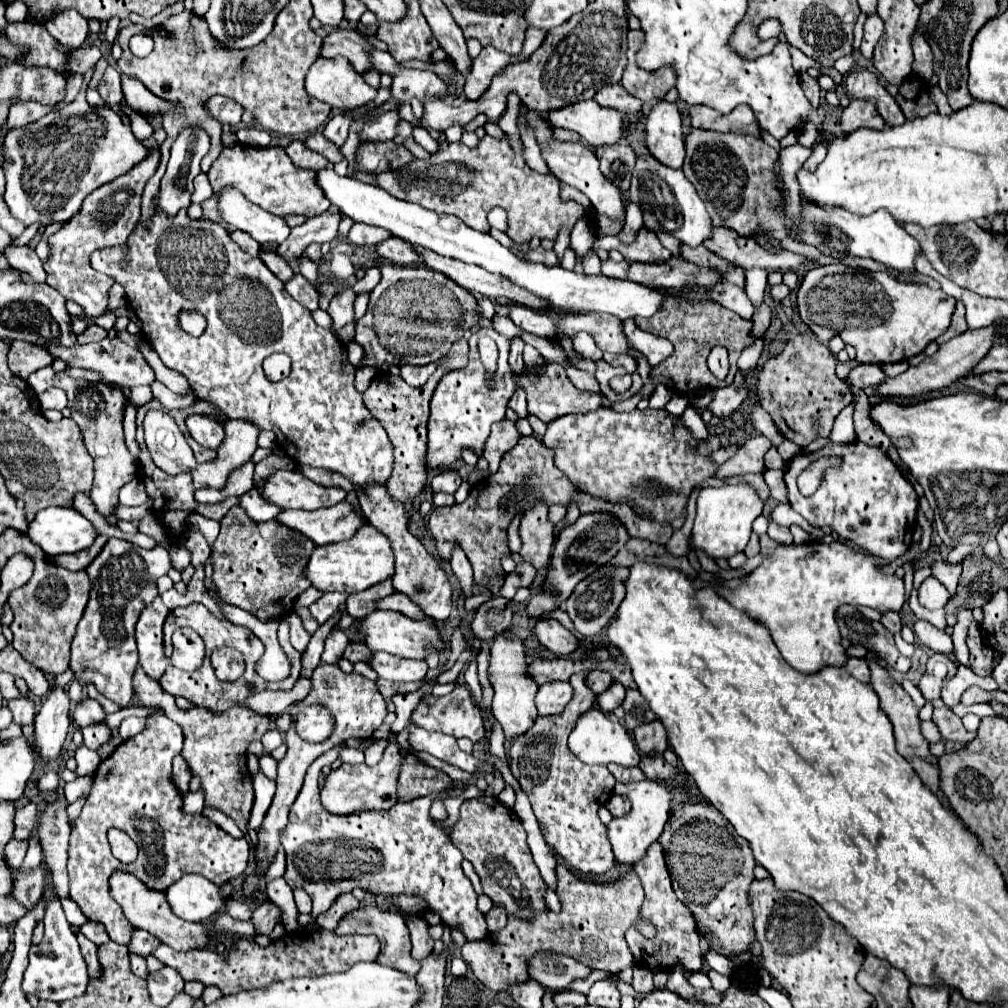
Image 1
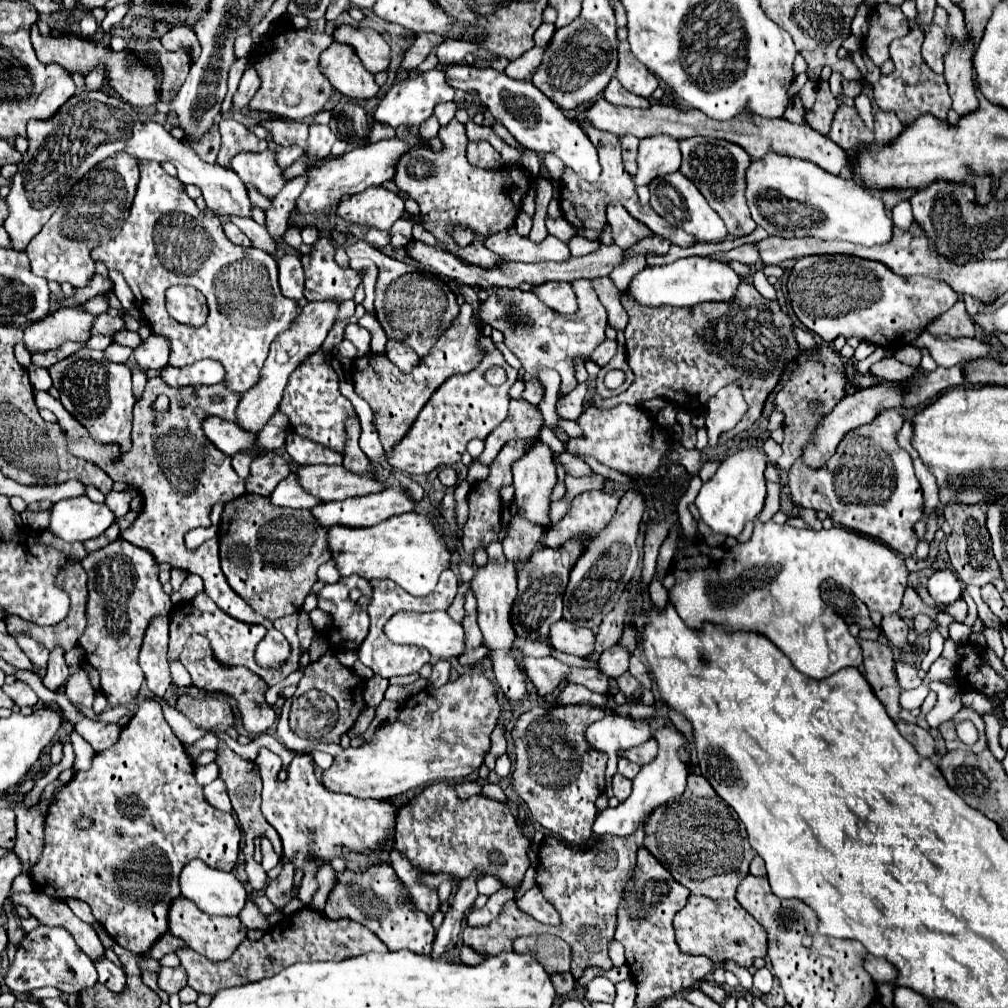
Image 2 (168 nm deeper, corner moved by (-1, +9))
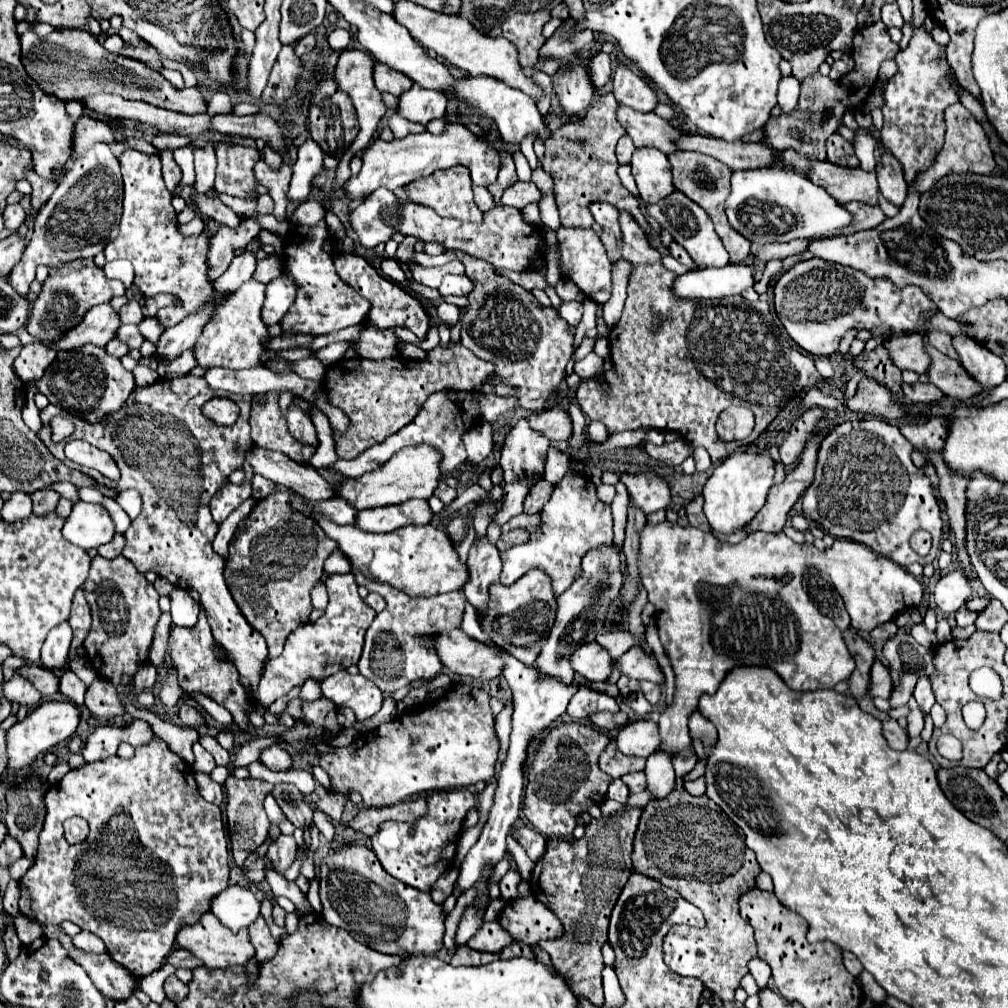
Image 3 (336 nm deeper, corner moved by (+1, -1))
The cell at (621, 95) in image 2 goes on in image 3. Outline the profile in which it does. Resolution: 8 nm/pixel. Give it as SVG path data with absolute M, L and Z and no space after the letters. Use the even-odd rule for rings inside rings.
M619 103L619 123L625 127L627 135L637 147L657 147L665 155L675 151L673 139L679 135L679 129L671 127L669 121L657 117L655 113L639 113Z

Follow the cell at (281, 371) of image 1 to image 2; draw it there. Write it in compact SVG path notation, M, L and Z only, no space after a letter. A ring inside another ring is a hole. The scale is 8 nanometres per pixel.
M325 301L325 303L307 303L301 313L297 315L297 319L293 321L293 325L281 333L273 343L271 343L271 351L269 357L259 373L259 381L257 385L253 385L249 391L243 393L241 403L237 407L237 423L241 427L245 427L247 431L261 431L263 425L271 419L271 415L277 411L281 399L283 399L283 389L289 381L289 375L309 357L313 355L321 343L325 341L329 329L335 323L335 315L339 311L339 305L333 301Z

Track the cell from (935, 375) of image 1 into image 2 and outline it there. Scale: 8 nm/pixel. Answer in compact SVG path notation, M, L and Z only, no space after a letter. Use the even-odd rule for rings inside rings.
M885 381L885 383L877 385L877 387L869 387L869 389L865 389L865 391L855 391L855 393L851 393L851 395L845 395L845 397L837 403L837 407L817 423L813 435L809 437L807 445L803 447L803 455L801 455L803 463L805 463L807 467L811 467L811 469L823 467L823 465L827 463L827 459L835 453L839 441L843 439L843 435L845 435L847 431L851 431L851 429L855 429L855 427L861 427L861 425L865 425L865 423L871 423L873 417L877 417L883 409L893 409L893 407L901 407L901 383Z

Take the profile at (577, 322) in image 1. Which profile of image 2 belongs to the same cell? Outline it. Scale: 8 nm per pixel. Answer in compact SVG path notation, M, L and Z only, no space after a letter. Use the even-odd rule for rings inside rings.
M579 279L579 281L573 281L573 287L579 299L579 311L573 315L563 315L549 309L531 291L521 291L511 287L485 289L487 299L481 303L479 323L489 325L491 329L497 329L503 333L503 343L523 365L523 371L525 371L523 397L531 401L533 405L539 405L545 393L537 377L541 369L555 369L561 375L559 395L567 395L569 391L577 387L577 381L573 375L573 357L575 355L589 357L593 349L597 347L597 343L605 339L605 307L597 299L597 293L593 291L591 281Z

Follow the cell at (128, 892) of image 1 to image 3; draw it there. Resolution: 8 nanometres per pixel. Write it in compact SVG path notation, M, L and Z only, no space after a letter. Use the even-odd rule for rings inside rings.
M203 913L203 917L199 917L195 925L183 925L183 929L177 933L177 945L181 949L187 949L191 955L201 959L205 967L211 967L211 969L227 969L231 965L245 965L249 957L255 955L247 929L233 933L231 929L221 925L221 921L213 913Z

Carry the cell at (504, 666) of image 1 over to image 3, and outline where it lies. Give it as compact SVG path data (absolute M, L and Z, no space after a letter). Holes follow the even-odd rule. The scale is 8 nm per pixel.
M487 537L477 539L471 545L467 569L471 579L465 585L465 597L473 607L477 607L479 613L483 613L489 601L489 587L497 583L501 575L501 555L497 547L487 541Z

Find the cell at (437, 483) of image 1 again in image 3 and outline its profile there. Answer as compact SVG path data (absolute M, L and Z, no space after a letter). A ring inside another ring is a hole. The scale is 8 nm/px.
M441 481L441 483L439 483L439 487L435 489L435 495L437 495L445 505L449 505L449 503L457 497L457 491L455 491L453 487L449 487L445 481Z

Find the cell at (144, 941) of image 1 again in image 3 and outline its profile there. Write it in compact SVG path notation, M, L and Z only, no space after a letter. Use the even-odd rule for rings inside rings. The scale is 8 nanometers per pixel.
M175 949L175 951L171 951L171 953L167 955L165 963L173 965L173 967L183 967L183 969L195 969L195 967L203 965L197 957L193 957L193 955L191 955L189 951L185 951L185 949Z

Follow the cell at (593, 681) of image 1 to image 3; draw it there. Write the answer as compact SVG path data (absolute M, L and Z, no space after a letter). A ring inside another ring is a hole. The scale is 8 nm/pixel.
M631 647L619 659L613 661L613 669L631 679L645 679L653 683L663 683L663 673L655 659L651 659L641 647Z

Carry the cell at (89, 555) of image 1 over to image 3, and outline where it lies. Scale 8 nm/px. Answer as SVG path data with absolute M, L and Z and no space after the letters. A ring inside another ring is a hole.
M115 533L113 541L109 541L109 543L101 545L101 547L99 547L97 551L99 551L99 555L101 555L101 557L107 557L107 559L113 559L113 557L121 555L121 551L123 551L123 545L125 545L125 539L123 539L123 535Z

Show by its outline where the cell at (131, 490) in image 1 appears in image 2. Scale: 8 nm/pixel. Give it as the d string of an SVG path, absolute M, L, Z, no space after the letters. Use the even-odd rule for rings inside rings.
M109 491L105 495L105 505L115 513L117 519L125 517L129 513L129 503L131 503L133 495L131 493L117 493L117 491Z

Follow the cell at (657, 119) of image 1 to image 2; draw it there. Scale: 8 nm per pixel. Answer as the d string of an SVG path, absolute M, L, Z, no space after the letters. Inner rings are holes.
M647 137L639 141L635 185L649 185L653 179L675 173L681 165L681 153L673 137Z

